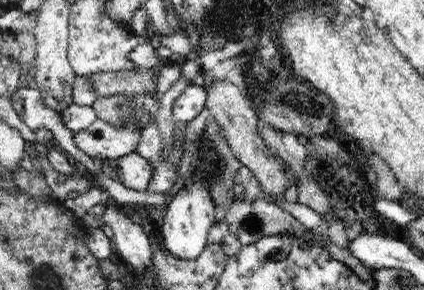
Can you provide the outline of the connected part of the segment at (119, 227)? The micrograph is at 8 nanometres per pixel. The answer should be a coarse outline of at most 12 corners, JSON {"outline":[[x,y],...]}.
{"outline":[[100,207],[112,228],[115,252],[140,274],[152,255],[147,233]]}

